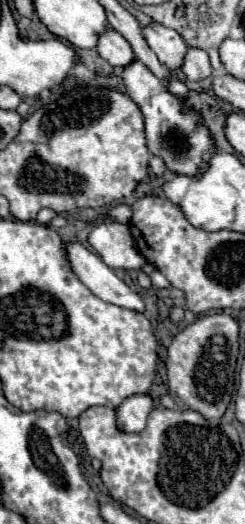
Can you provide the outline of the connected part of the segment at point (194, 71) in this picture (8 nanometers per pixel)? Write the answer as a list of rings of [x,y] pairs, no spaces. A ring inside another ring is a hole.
[[[188,48],[186,60],[182,64],[182,72],[190,82],[198,82],[202,78],[208,78],[210,72],[212,72],[208,54],[200,48]]]

